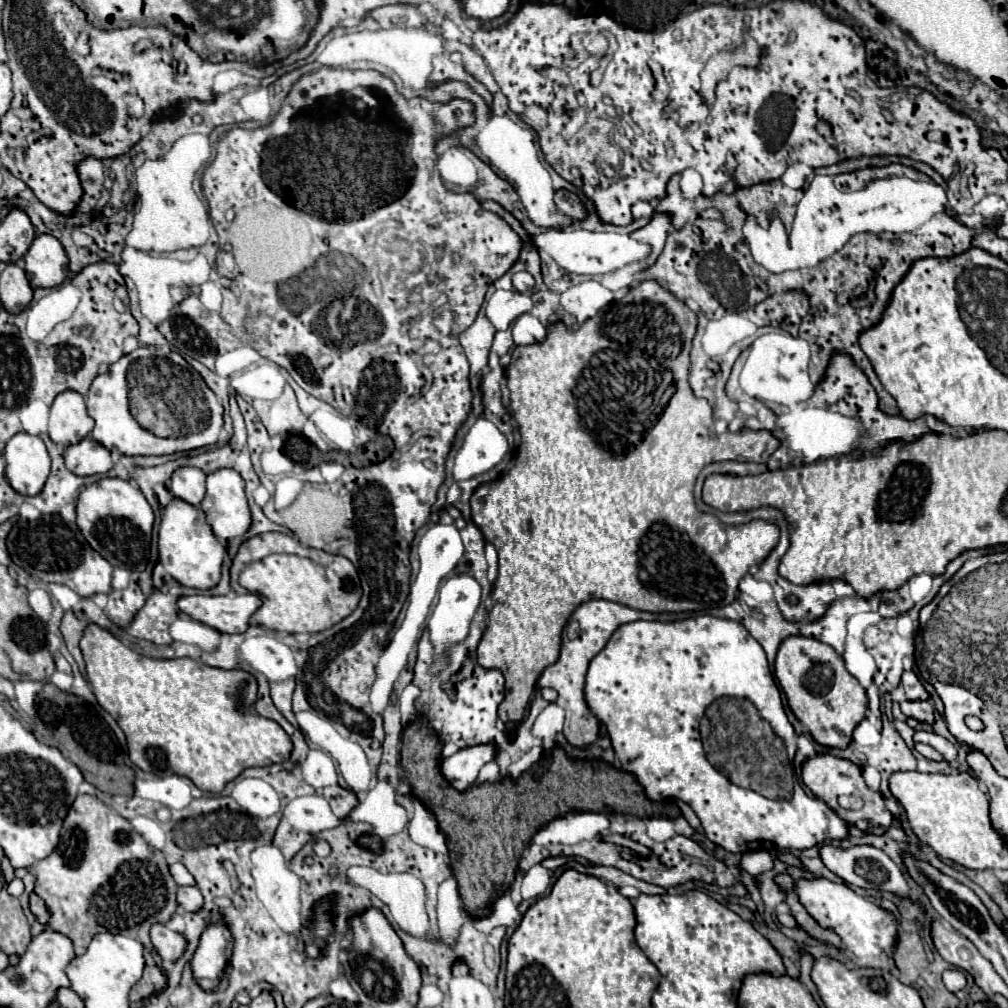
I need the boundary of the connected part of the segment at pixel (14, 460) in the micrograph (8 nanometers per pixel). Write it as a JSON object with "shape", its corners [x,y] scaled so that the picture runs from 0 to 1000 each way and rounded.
{"shape":[[[15,431],[5,442],[5,458],[5,472],[19,490],[35,492],[41,488],[49,472],[51,454],[39,433]]]}

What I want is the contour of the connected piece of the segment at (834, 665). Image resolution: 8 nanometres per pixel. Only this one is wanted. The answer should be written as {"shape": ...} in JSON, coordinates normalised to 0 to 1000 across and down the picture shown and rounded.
{"shape":[[[799,631],[779,633],[771,647],[769,673],[787,708],[803,724],[809,736],[826,742],[838,742],[844,736],[846,722],[858,710],[860,688],[852,675],[838,665],[836,653],[824,641]]]}

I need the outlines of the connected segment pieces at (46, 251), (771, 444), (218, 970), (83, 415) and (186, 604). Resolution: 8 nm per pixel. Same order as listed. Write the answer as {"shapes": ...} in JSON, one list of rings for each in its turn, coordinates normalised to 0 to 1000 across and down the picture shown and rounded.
{"shapes":[[[[39,232],[25,252],[25,270],[35,286],[61,282],[68,270],[68,258],[61,240],[51,232]]],[[[737,425],[733,431],[727,431],[727,438],[733,442],[733,456],[761,458],[761,454],[775,442],[775,437],[763,427],[743,427]]],[[[211,915],[199,927],[197,938],[191,946],[191,970],[203,982],[213,982],[221,962],[229,950],[229,923],[221,915]]],[[[64,387],[55,395],[49,413],[49,433],[53,438],[74,440],[92,427],[92,421],[92,415],[86,413],[84,395],[78,389]]],[[[227,589],[227,591],[180,591],[176,603],[217,627],[235,629],[245,625],[249,609],[259,601],[255,589]]]]}

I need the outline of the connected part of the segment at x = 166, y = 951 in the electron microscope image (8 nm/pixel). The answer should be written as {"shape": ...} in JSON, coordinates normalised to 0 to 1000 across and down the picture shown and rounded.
{"shape":[[[162,917],[150,919],[150,935],[152,935],[154,942],[158,944],[158,948],[168,954],[174,954],[186,938],[186,935],[180,927],[166,923]]]}

